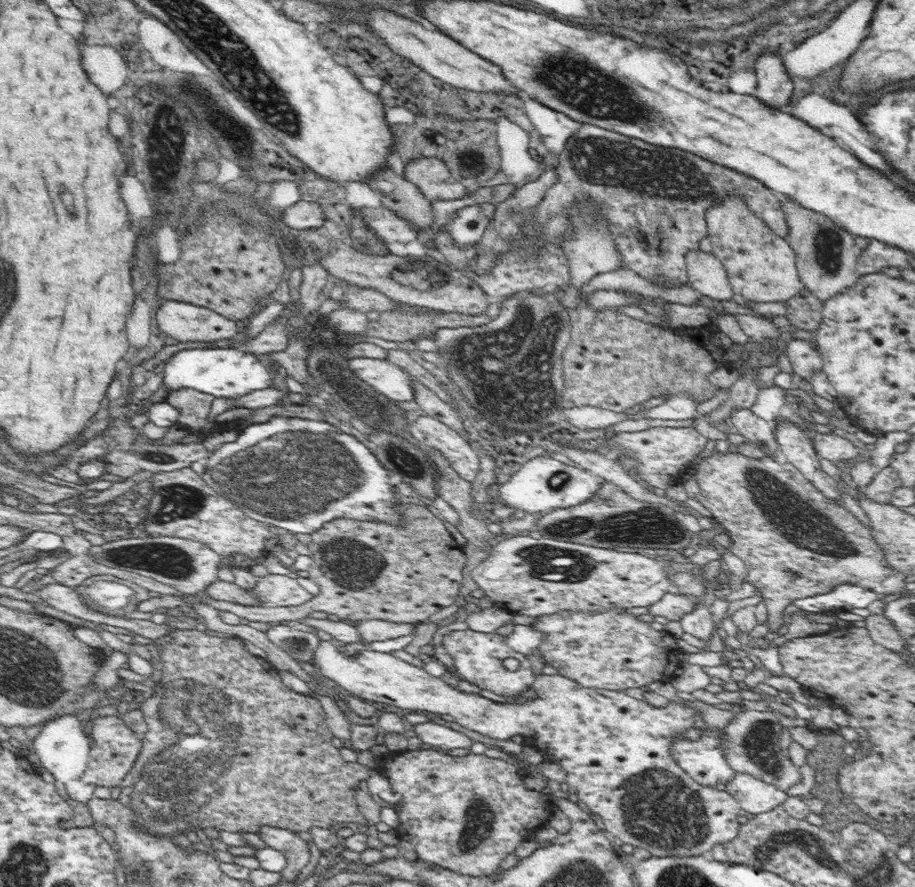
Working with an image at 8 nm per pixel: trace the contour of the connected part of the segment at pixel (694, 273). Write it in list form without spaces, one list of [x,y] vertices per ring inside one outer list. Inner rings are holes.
[[[690,250],[685,255],[689,285],[714,300],[731,300],[734,295],[724,265],[712,252]]]

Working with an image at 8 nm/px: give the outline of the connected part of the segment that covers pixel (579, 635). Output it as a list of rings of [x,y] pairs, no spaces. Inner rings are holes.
[[[622,608],[591,613],[564,610],[558,614],[540,616],[531,626],[544,635],[544,642],[540,644],[539,650],[544,661],[554,667],[559,675],[588,689],[623,691],[646,687],[654,682],[671,682],[683,656],[674,636],[665,630],[654,630],[650,623],[638,620],[638,616],[628,614],[627,610]]]

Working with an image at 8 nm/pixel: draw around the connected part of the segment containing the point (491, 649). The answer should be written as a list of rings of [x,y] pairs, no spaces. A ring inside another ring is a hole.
[[[454,630],[449,632],[443,646],[453,657],[454,667],[464,681],[468,681],[482,690],[491,690],[500,696],[511,696],[518,700],[530,700],[537,676],[534,675],[532,664],[526,655],[517,654],[504,637],[496,633],[475,632],[474,630]],[[506,658],[520,661],[518,670],[506,670],[503,666]]]

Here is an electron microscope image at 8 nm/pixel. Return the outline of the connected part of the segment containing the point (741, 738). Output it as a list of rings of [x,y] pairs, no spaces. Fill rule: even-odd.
[[[736,711],[736,718],[722,729],[726,761],[735,772],[742,772],[778,787],[786,793],[788,788],[800,782],[796,767],[779,747],[782,725],[770,711]]]

